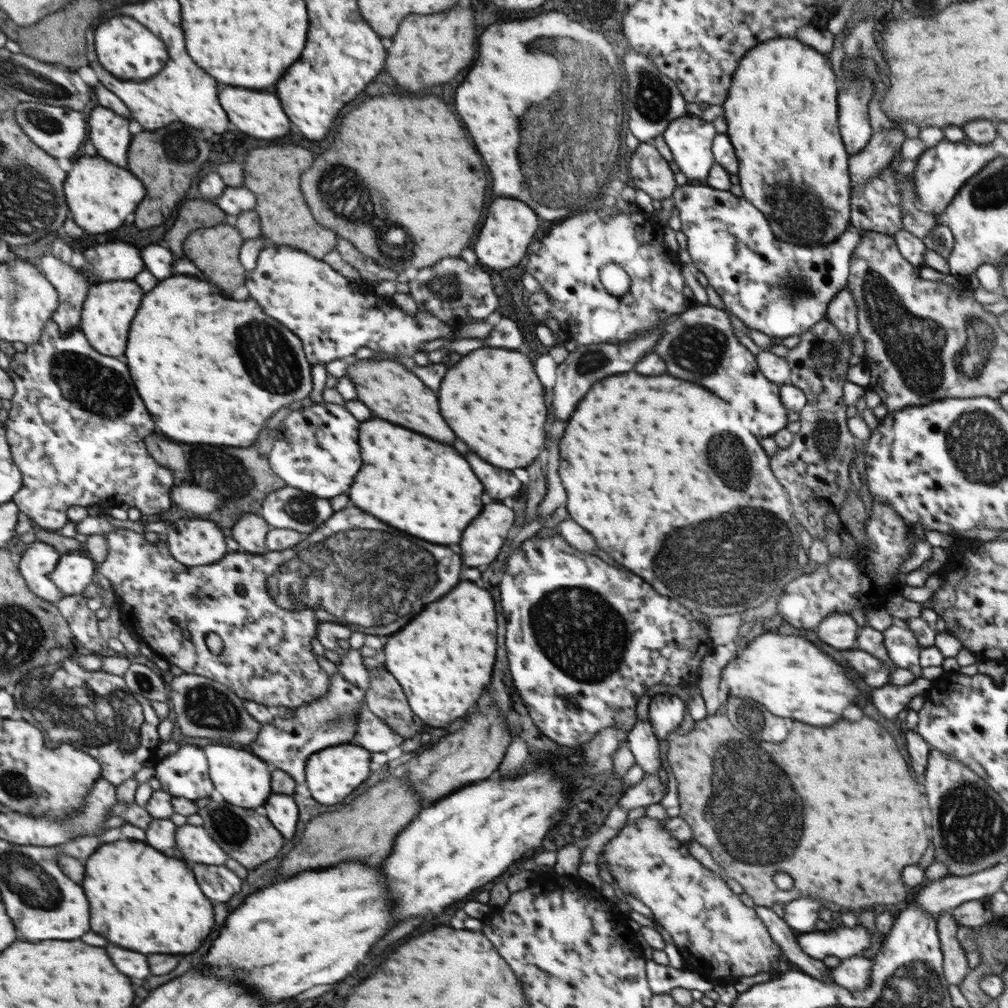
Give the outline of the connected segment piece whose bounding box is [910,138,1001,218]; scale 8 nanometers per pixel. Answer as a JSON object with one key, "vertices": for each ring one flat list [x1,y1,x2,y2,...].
{"vertices":[[943,138,935,146,924,149,910,167,913,169,911,184,918,200,916,206,921,212,933,218,941,216,968,178,977,174,990,160,1000,155,993,149,991,143,977,144,967,141,967,138,958,142,950,142]]}

